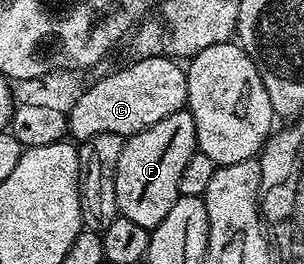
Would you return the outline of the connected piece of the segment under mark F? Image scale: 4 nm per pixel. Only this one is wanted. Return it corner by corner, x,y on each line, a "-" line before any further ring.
187,110
167,114
167,118
155,122
155,126
147,126
147,130
128,137
115,170
118,213
150,230
159,226
159,222
167,218
167,210
175,206
179,178
195,151
198,151
195,118

